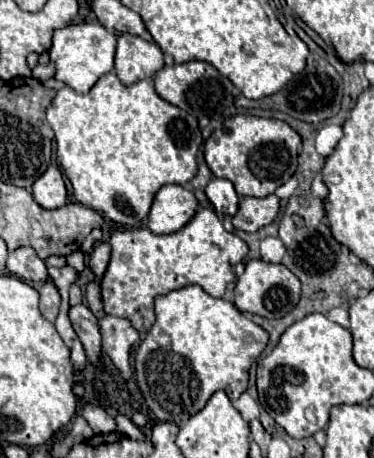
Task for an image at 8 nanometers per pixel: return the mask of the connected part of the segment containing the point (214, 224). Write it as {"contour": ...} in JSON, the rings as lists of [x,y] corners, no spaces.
{"contour":[[[200,209],[188,225],[184,225],[180,231],[168,233],[168,235],[156,235],[150,229],[140,229],[140,227],[126,229],[126,231],[114,231],[110,237],[110,247],[112,247],[110,265],[100,281],[104,311],[108,315],[128,319],[140,335],[144,335],[154,321],[154,303],[152,301],[156,295],[164,295],[172,289],[180,289],[186,285],[200,285],[208,295],[222,297],[228,283],[232,283],[236,279],[236,265],[248,253],[246,241],[242,241],[236,233],[226,231],[212,209]]]}

